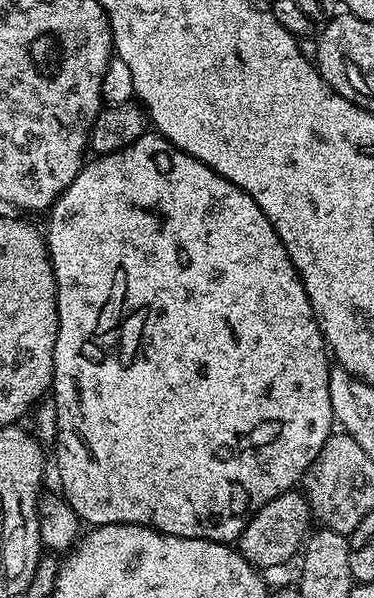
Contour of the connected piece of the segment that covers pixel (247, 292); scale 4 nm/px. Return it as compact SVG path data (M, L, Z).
M149 130L136 142L120 149L115 154L97 156L90 159L82 167L81 172L63 190L63 194L48 209L49 225L44 225L43 235L45 245L49 247L49 257L53 263L55 286L57 287L57 337L55 338L55 366L53 367L53 386L51 395L58 407L58 434L55 439L57 446L57 476L61 479L60 491L66 502L73 507L75 514L80 516L86 525L99 524L138 524L144 528L154 528L164 536L182 536L196 540L214 540L216 544L229 544L241 538L241 531L247 522L271 498L279 498L279 494L292 492L302 483L303 477L313 467L314 460L321 453L321 448L327 442L335 428L333 411L331 410L331 394L329 393L329 369L331 356L327 351L324 336L321 335L315 314L311 310L311 302L307 298L307 290L301 281L301 275L295 270L279 234L271 226L271 222L259 210L259 206L239 186L235 186L227 178L223 178L215 170L211 170L201 160L191 158L186 152L181 152L170 140L156 131Z

